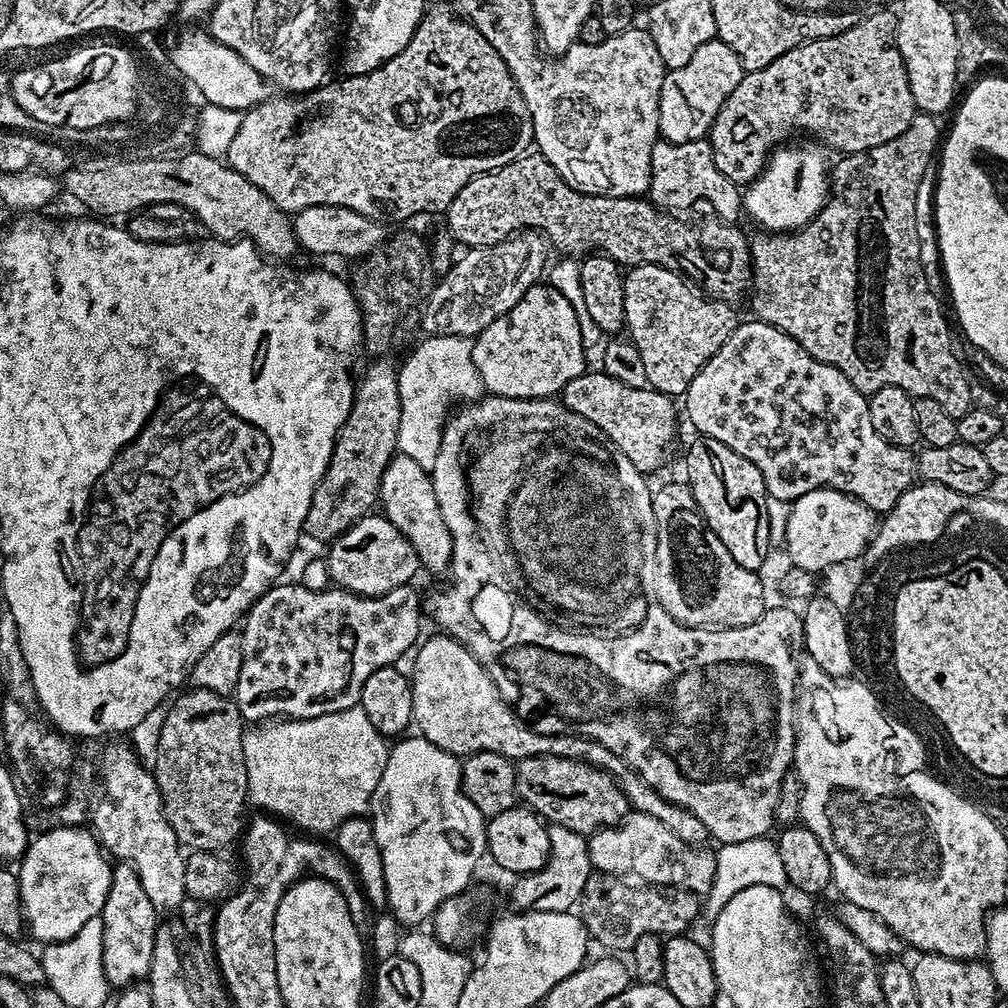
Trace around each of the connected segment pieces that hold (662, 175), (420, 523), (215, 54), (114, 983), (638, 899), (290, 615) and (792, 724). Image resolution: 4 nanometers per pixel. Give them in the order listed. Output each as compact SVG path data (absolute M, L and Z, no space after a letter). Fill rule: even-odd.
M663 138L656 141L652 151L652 187L650 199L661 210L688 208L699 200L712 204L719 219L724 222L736 222L742 216L742 192L718 166L714 166L712 145L707 139L691 140L681 144L671 144Z
M397 453L383 472L378 502L382 514L414 546L421 567L426 572L445 575L451 567L453 540L436 500L429 471L414 458Z
M188 26L176 40L172 48L170 63L177 68L192 88L196 87L205 97L207 103L214 106L226 107L227 110L244 112L269 99L270 85L267 80L242 58L230 46L222 46L212 37L212 33L200 26Z
M120 862L113 867L110 894L106 894L104 911L100 913L102 926L102 966L113 989L123 990L143 981L151 970L154 955L158 911L151 904L133 865Z
M594 872L587 880L580 899L580 917L587 927L589 937L606 947L604 949L607 951L631 951L643 934L683 935L701 913L702 900L695 892L676 888L670 895L628 884L631 883L611 873Z
M299 582L284 583L273 584L251 601L242 620L242 668L234 699L245 721L318 718L359 705L366 678L374 670L393 667L421 639L422 596L415 592L415 587L395 588L381 596L359 596L335 586L315 592Z
M521 607L515 617L518 636L520 632L518 647L522 650L538 648L536 666L522 666L526 668L526 672L524 672L524 676L520 676L520 684L504 684L500 687L500 691L504 693L504 699L514 706L516 715L531 725L538 734L543 736L582 736L585 740L596 740L602 746L614 750L614 754L623 758L655 792L662 794L662 798L690 810L690 814L694 814L694 818L700 819L702 826L706 826L708 835L713 841L716 839L716 842L720 844L750 842L750 838L768 836L771 833L772 824L777 823L778 790L782 778L793 767L796 754L796 678L798 675L796 648L798 652L804 642L804 621L801 613L797 609L796 612L792 609L795 607L786 607L790 608L769 607L760 615L758 622L750 622L741 628L718 628L715 630L685 628L663 608L660 612L652 612L652 616L648 616L648 624L644 624L644 628L640 628L640 632L636 632L636 636L628 636L628 640L616 640L616 644L612 644L612 640L592 640L592 636L584 630L567 632L566 629L559 628L559 626L564 627L559 623L549 622L547 619L539 620L530 609ZM682 678L684 678L684 688L676 688L676 692L680 692L680 696L676 696L676 692L672 692L672 704L680 704L680 708L672 708L672 712L668 712L668 716L656 716L656 712L652 712L652 708L648 708L648 712L632 712L632 708L624 708L624 702L652 694L662 684L672 690L674 684L678 686L678 682Z

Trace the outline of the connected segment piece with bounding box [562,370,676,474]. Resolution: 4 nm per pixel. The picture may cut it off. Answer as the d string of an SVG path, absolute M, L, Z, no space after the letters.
M585 370L581 376L564 383L562 403L574 414L586 418L595 431L630 458L630 462L645 474L664 464L672 443L676 440L676 408L673 397L656 392L653 388L635 388L610 378L602 370Z

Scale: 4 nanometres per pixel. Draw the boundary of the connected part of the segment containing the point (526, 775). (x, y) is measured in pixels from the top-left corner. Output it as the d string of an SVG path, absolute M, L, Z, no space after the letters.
M527 756L515 761L515 765L517 797L548 824L561 824L575 832L591 834L597 828L618 824L629 815L630 805L626 794L620 789L616 779L600 768L590 766L581 760L557 756Z

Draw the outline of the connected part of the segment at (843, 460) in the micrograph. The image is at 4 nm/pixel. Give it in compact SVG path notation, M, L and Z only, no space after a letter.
M748 318L745 324L744 321L737 323L730 338L726 338L726 342L722 342L718 354L714 354L710 358L710 362L706 362L706 366L702 366L702 370L698 370L698 374L694 374L694 382L690 382L690 386L684 391L682 403L684 403L685 410L688 411L689 422L697 428L700 436L709 436L722 442L722 446L730 446L730 450L734 450L734 454L742 454L744 460L754 462L754 466L758 466L758 470L766 482L769 497L773 500L791 502L802 494L810 494L810 490L815 488L833 488L861 500L871 512L886 514L896 505L898 498L902 498L905 490L912 487L914 477L918 472L917 461L909 449L899 448L886 442L886 438L882 438L882 434L878 434L878 430L874 430L874 426L870 426L868 396L858 391L850 382L850 378L846 378L846 374L842 374L842 370L838 370L826 362L818 362L818 358L806 354L806 350L802 350L802 346L798 346L798 342L794 342L790 338L790 334L778 330L773 324L767 324L755 318Z

